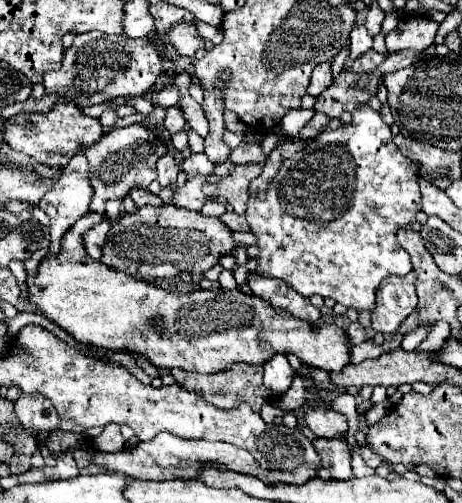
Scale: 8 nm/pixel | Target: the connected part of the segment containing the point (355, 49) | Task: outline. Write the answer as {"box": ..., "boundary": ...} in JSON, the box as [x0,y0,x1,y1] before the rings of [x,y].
{"box":[344,25,372,69],"boundary":[[[358,25],[354,31],[352,31],[352,37],[350,37],[350,55],[344,63],[344,69],[350,69],[352,63],[360,57],[360,53],[368,51],[372,47],[372,37],[368,35],[366,27],[364,25]]]}

